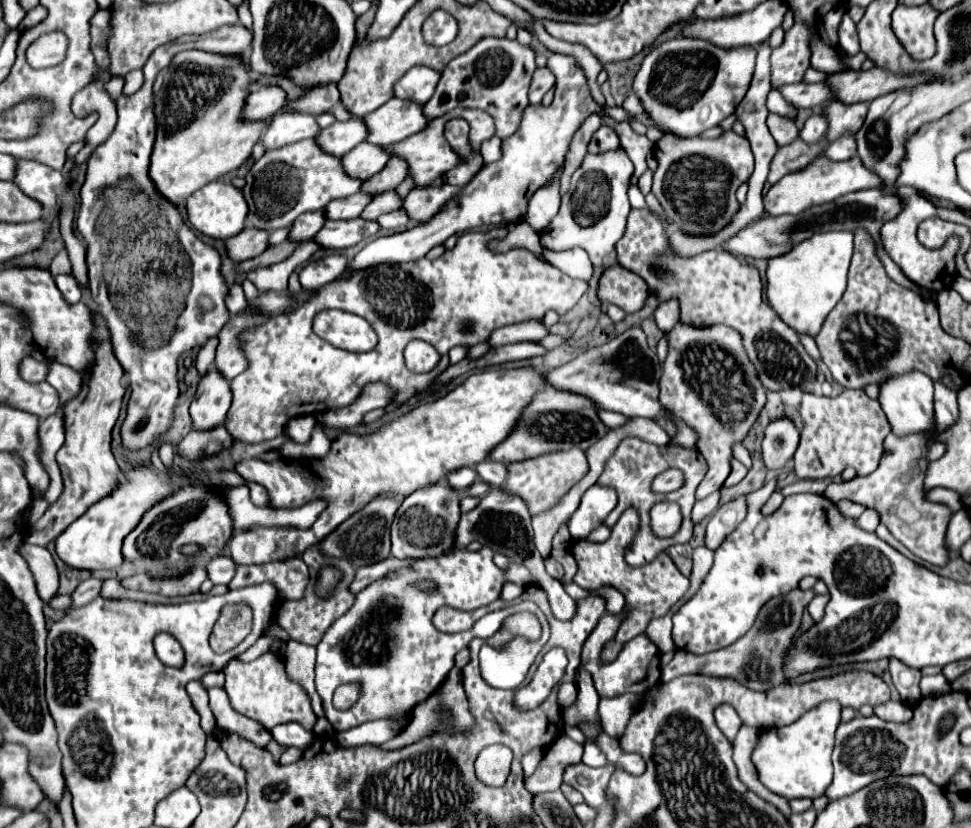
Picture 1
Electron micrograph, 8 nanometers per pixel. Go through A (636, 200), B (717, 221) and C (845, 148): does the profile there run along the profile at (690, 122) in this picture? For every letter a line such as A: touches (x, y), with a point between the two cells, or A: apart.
A: apart
B: touches (680, 136)
C: apart

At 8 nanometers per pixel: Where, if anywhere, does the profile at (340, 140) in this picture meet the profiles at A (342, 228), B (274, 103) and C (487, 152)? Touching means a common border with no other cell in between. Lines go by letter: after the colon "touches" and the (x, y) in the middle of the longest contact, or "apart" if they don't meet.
A: apart
B: apart
C: apart

